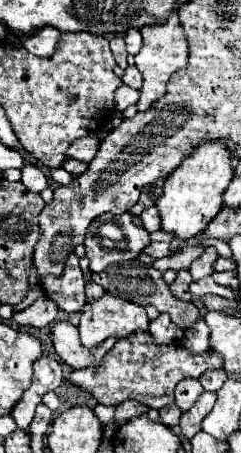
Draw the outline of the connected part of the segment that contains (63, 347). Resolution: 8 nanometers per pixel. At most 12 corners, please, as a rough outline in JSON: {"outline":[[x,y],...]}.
{"outline":[[58,321],[50,329],[56,355],[72,369],[96,367],[118,341],[94,349],[80,343],[78,327]]}

